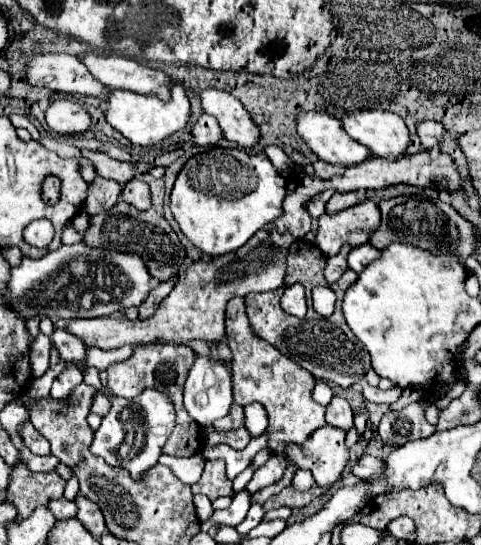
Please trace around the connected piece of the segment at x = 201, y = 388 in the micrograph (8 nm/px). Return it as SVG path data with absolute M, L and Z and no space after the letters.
M199 356L185 382L185 408L201 426L223 418L233 402L231 370L221 360Z

